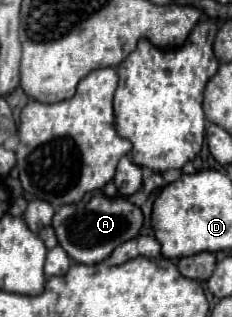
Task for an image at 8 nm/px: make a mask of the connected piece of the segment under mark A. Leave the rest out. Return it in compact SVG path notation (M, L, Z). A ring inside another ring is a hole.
M97 191L89 197L89 201L71 203L71 205L63 205L61 209L57 209L51 225L55 229L59 245L65 249L65 253L73 261L83 263L83 265L95 265L103 261L105 257L109 257L109 253L117 245L133 239L139 233L143 225L143 213L125 197L115 197L113 201L105 197L105 193Z

